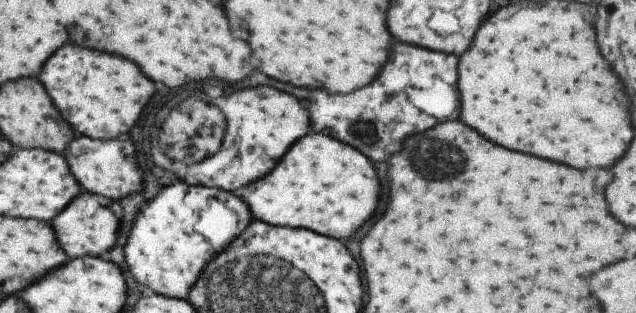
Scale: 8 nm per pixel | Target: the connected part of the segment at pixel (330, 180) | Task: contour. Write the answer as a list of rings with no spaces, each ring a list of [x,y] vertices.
[[[323,132],[310,133],[299,141],[268,175],[243,187],[238,195],[251,207],[256,220],[273,226],[306,227],[336,239],[352,237],[378,207],[380,181],[372,161]]]

